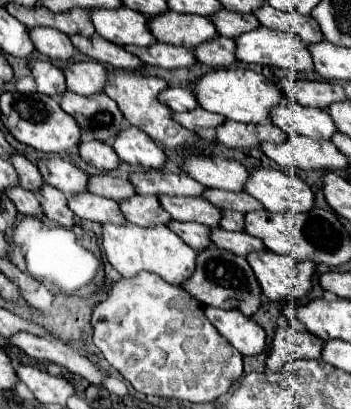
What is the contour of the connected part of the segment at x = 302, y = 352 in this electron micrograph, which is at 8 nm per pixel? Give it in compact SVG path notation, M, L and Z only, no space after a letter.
M292 325L278 327L274 331L274 339L270 343L266 367L270 371L282 371L286 363L294 359L320 359L322 339L312 333L302 333Z

